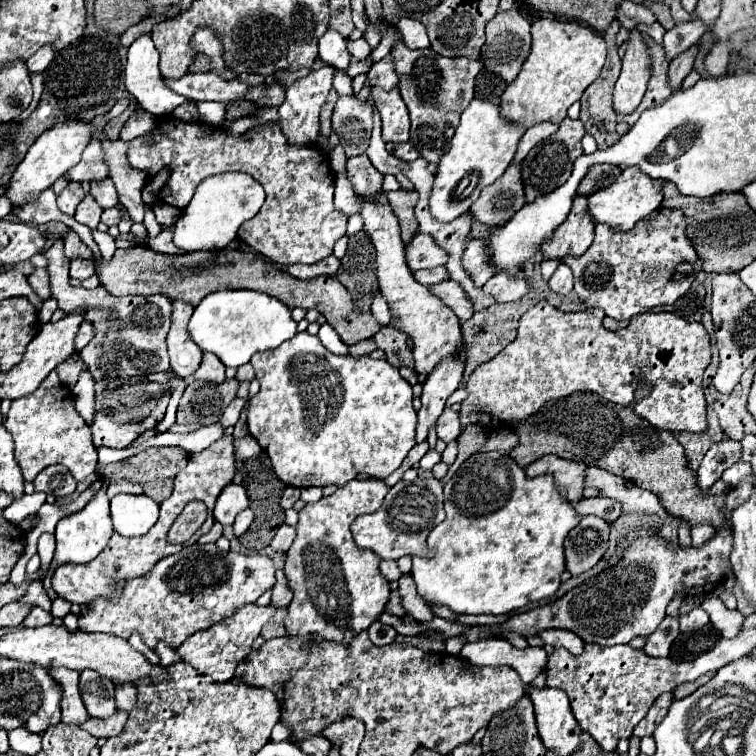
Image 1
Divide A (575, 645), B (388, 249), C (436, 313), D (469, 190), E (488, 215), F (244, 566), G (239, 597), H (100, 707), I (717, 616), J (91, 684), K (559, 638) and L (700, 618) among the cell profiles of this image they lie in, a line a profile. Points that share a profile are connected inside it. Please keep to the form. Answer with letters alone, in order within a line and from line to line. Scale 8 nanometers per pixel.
A K
B C
D
E
F G
H J
I
L

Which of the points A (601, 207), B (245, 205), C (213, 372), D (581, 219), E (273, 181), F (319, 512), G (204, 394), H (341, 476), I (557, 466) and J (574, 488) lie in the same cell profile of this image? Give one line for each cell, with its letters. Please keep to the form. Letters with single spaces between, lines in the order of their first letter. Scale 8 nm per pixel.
A
B
C
D
E
F
G
H
I J

